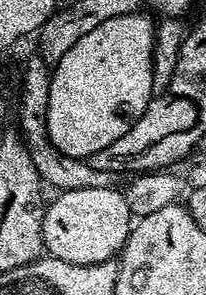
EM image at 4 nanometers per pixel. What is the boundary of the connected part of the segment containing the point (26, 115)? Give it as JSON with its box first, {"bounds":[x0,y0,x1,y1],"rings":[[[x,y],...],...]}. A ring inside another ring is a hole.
{"bounds":[16,55,120,191],"rings":[[[31,55],[23,65],[20,78],[20,96],[18,106],[16,102],[16,118],[20,120],[18,124],[19,133],[23,136],[23,142],[29,150],[32,164],[35,165],[37,174],[47,187],[56,188],[55,191],[72,191],[80,188],[100,188],[115,187],[120,176],[116,173],[101,172],[100,169],[92,168],[87,161],[64,157],[60,151],[52,145],[50,137],[47,135],[47,112],[48,112],[48,92],[51,91],[51,69],[49,63],[43,61],[41,55]],[[32,66],[40,66],[44,72],[30,72]]]}

